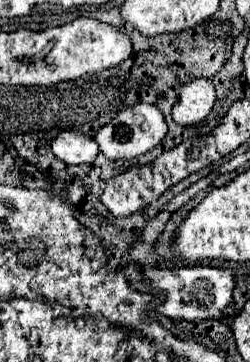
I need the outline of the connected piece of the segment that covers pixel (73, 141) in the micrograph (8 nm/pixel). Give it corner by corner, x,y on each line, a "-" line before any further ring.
62,131
52,141
52,153
68,165
80,165
96,159
98,145
92,137
82,135
80,131

